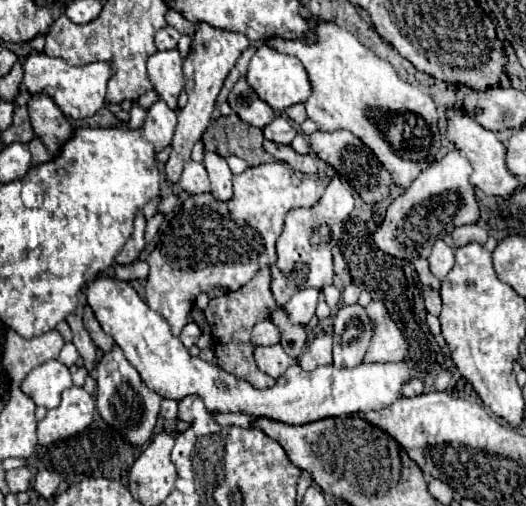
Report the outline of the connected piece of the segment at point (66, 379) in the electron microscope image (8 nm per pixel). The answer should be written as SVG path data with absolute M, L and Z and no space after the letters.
M48 360L34 368L22 382L22 392L34 400L36 406L56 408L60 404L60 394L72 386L72 376L64 364L58 360Z

